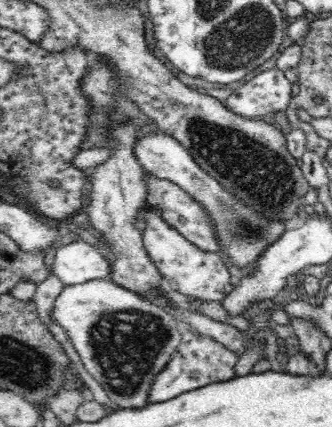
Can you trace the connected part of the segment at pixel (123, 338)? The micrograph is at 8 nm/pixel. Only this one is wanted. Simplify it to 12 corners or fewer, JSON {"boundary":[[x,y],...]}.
{"boundary":[[106,278],[49,313],[121,408],[147,404],[175,317]]}

